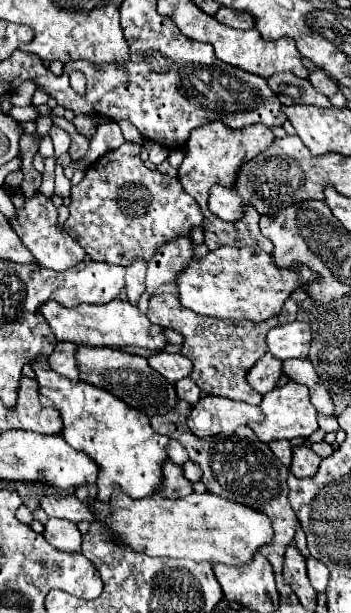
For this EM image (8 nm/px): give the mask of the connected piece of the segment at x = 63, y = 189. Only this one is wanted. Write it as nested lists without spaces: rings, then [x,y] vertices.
[[[56,164],[55,166],[55,188],[54,194],[66,198],[71,194],[71,182],[65,177],[63,168]]]

